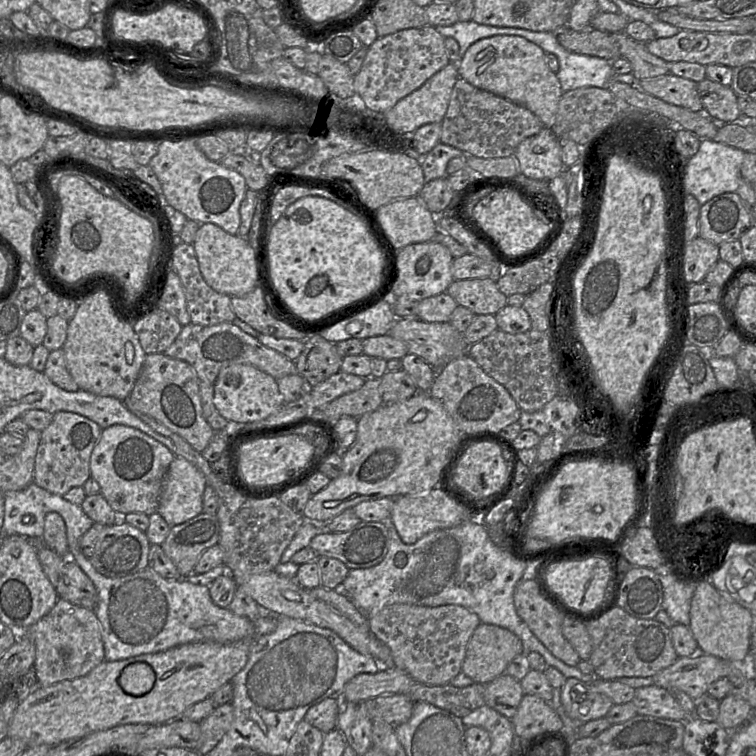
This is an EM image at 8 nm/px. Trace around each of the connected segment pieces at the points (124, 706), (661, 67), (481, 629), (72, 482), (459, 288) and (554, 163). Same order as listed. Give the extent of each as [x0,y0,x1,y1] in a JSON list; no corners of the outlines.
[[8,642,249,747],[612,31,669,82],[461,623,523,684],[33,413,102,496],[447,277,508,315],[514,127,565,181]]

